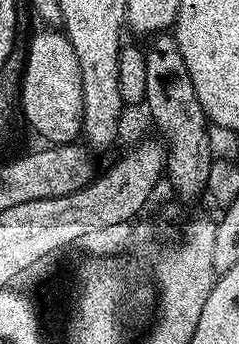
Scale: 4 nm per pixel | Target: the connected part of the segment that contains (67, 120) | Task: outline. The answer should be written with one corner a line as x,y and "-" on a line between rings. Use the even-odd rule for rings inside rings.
44,28
26,46
22,89
18,99
22,118
48,144
75,143
82,134
82,72
68,35
56,28

